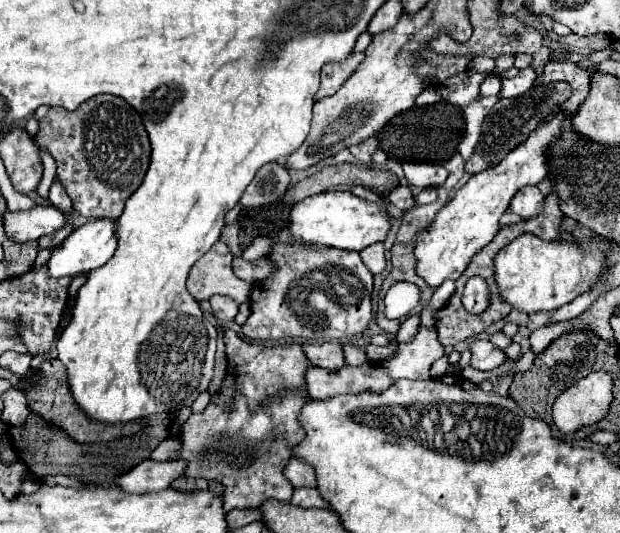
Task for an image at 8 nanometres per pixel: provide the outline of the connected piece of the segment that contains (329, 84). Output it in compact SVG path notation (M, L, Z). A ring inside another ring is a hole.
M352 51L344 61L338 63L326 63L326 67L322 67L322 83L320 89L316 93L316 101L334 95L340 85L354 73L354 69L365 59L364 52Z

